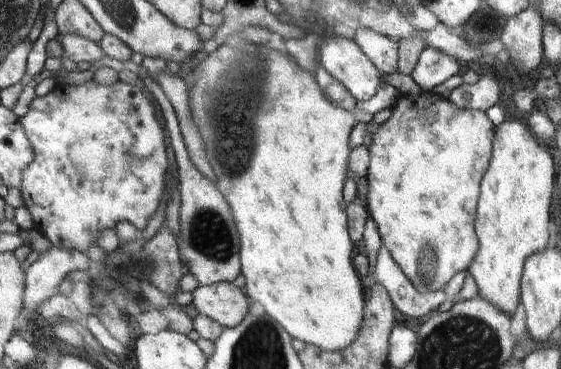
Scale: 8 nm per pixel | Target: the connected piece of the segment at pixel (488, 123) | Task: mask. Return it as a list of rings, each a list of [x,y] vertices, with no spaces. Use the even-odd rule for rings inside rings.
[[[430,92],[417,95],[404,95],[400,94],[391,108],[392,115],[390,118],[380,124],[376,128],[376,135],[374,135],[374,141],[370,144],[368,149],[369,163],[365,165],[361,170],[366,175],[366,181],[368,181],[368,211],[370,217],[376,222],[378,226],[379,235],[381,241],[384,241],[386,249],[390,252],[392,259],[396,262],[396,265],[406,273],[406,277],[412,281],[412,285],[426,293],[426,291],[443,291],[444,287],[448,284],[448,281],[468,269],[476,251],[478,251],[478,238],[476,237],[476,201],[478,201],[478,191],[480,191],[480,181],[484,181],[486,170],[489,169],[488,161],[490,161],[490,145],[492,145],[492,139],[494,139],[494,127],[492,127],[492,120],[488,116],[488,112],[482,110],[469,110],[458,109],[454,107],[448,99],[444,99],[444,96],[437,96]]]

